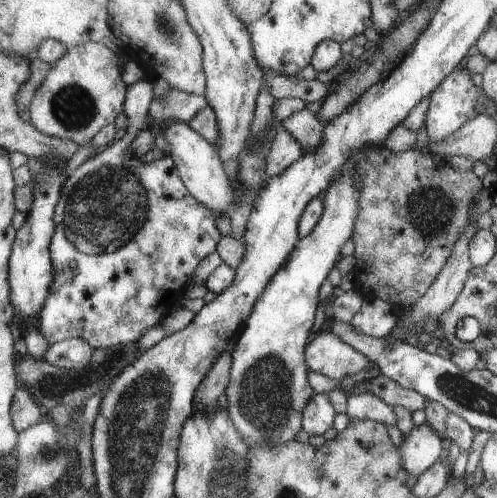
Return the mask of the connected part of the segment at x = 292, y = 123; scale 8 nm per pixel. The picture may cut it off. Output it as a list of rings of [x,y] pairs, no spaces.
[[[306,106],[298,112],[292,113],[282,122],[282,127],[292,133],[301,144],[302,152],[315,149],[322,140],[322,122],[316,118],[313,106]]]

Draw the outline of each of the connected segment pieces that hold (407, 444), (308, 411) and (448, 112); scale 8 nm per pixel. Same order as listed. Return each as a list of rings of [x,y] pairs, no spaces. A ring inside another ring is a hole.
[[[427,423],[414,425],[399,447],[402,448],[402,464],[417,477],[432,467],[442,454],[442,440]]]
[[[314,393],[312,399],[305,406],[301,428],[308,432],[310,437],[312,435],[322,435],[333,426],[336,413],[330,403],[328,393]]]
[[[458,69],[431,94],[425,125],[429,139],[441,143],[476,116],[478,87],[467,70]]]

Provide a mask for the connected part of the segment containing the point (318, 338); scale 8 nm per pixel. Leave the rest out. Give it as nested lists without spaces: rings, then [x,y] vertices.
[[[323,328],[306,347],[306,360],[311,370],[340,381],[345,376],[373,368],[369,357],[340,340],[332,331]]]

